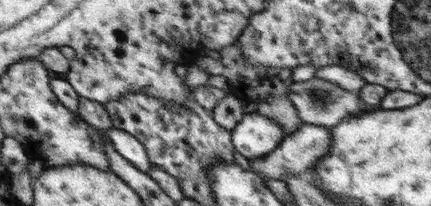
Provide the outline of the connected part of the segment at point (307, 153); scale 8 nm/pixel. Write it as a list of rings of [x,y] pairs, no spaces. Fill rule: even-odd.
[[[302,122],[302,125],[294,133],[290,133],[290,135],[285,136],[285,139],[282,139],[281,143],[273,149],[273,152],[267,153],[264,157],[248,159],[248,165],[254,173],[259,172],[267,178],[284,181],[284,178],[290,174],[304,175],[304,170],[312,168],[312,165],[315,165],[320,157],[324,157],[328,153],[330,143],[332,143],[330,131],[326,127]]]

